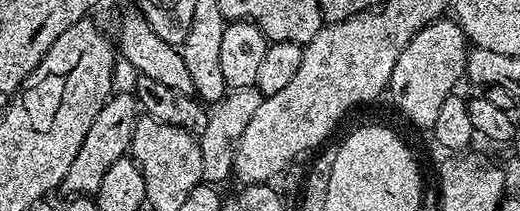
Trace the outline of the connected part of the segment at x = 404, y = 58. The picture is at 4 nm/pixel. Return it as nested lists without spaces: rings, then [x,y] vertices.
[[[451,17],[436,19],[415,35],[409,45],[397,57],[397,65],[393,65],[393,77],[389,84],[389,96],[395,107],[415,127],[429,129],[437,121],[437,113],[441,113],[441,105],[445,105],[445,97],[449,97],[455,87],[467,74],[467,57],[469,42]]]

